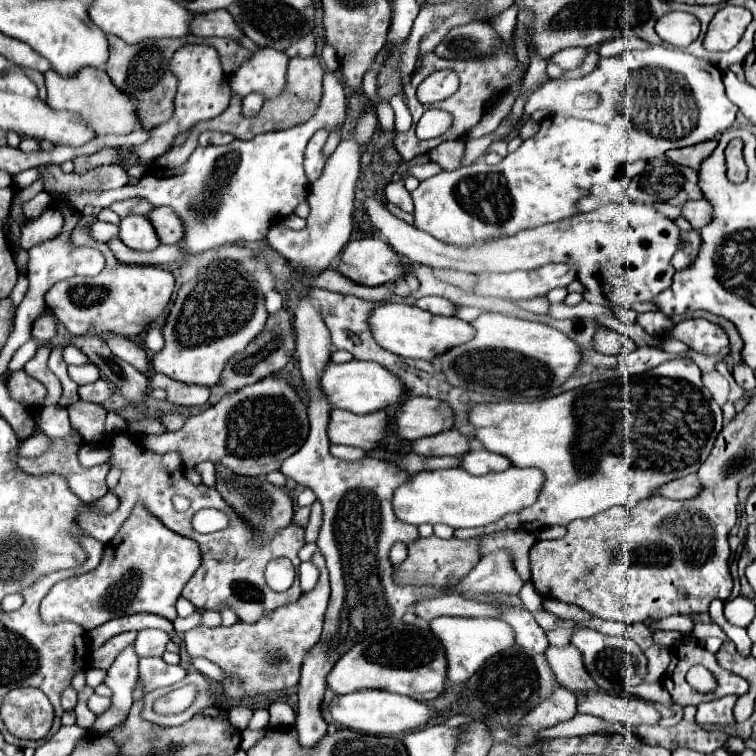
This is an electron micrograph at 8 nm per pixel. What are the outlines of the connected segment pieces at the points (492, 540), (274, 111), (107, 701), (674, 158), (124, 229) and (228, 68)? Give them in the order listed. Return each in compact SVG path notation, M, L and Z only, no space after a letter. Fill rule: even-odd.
M503 530L489 534L481 540L481 554L493 552L497 548L509 548L513 552L515 570L519 572L521 580L529 580L529 550L535 544L535 536L525 530Z
M307 56L307 58L291 58L289 60L289 70L287 70L287 84L285 90L281 92L281 96L277 98L267 98L261 112L253 118L243 116L241 112L241 98L237 98L237 94L231 94L231 102L227 106L225 112L221 112L219 116L211 118L211 120L203 120L199 124L195 124L191 128L189 138L181 144L181 152L183 154L191 154L197 148L197 138L201 132L205 130L217 130L217 132L229 132L239 140L247 140L253 138L257 134L265 134L265 132L273 132L273 130L285 130L289 126L297 126L297 124L305 124L309 118L313 118L313 114L317 112L317 106L321 102L321 94L323 94L323 86L321 86L321 78L323 78L323 66L319 64L319 60L315 56Z
M90 697L88 700L89 709L97 716L104 713L111 706L111 699L106 697Z
M709 140L709 142L701 142L697 146L689 146L689 148L681 148L681 150L669 150L667 152L667 158L675 164L681 164L681 166L689 166L689 168L695 168L699 170L701 162L705 158L709 158L709 154L713 154L717 146L717 140Z
M125 216L119 224L119 238L125 246L135 250L155 250L159 246L159 238L145 216Z
M211 38L207 40L207 44L211 44L219 52L225 76L231 76L251 56L251 52L239 46L233 38Z

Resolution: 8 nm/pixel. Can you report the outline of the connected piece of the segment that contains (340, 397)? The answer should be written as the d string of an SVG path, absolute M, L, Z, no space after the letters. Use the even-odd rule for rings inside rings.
M351 360L347 364L329 362L319 378L319 388L327 398L327 402L331 404L331 408L349 410L355 414L369 414L393 406L401 400L403 394L403 384L389 370L385 370L377 362L361 362L361 360Z

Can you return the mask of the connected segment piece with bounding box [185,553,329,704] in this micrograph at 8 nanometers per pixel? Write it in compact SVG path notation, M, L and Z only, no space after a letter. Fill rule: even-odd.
M315 553L311 561L320 571L317 584L313 590L303 592L295 604L281 606L253 624L235 622L231 628L199 626L195 630L185 632L187 652L191 656L203 656L223 670L225 674L225 680L221 680L223 702L233 704L245 698L281 692L299 682L303 658L321 637L329 602L329 576L325 558L321 553Z

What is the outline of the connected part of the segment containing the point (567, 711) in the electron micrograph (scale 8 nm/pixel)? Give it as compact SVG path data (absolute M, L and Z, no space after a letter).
M557 686L553 694L545 700L541 700L521 722L523 732L515 738L517 746L531 746L535 744L535 732L541 728L555 726L559 722L565 722L577 714L577 696L567 690L565 686Z

